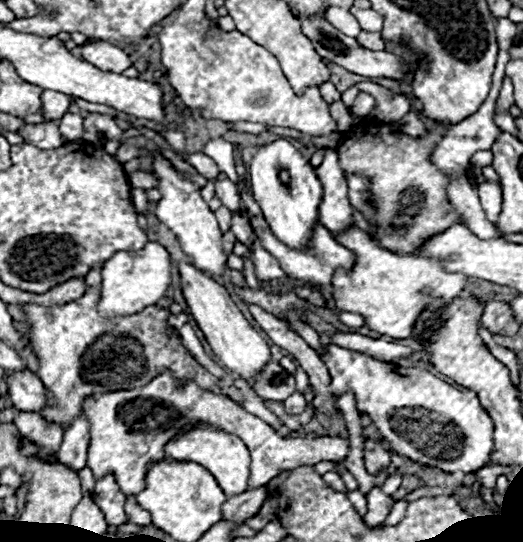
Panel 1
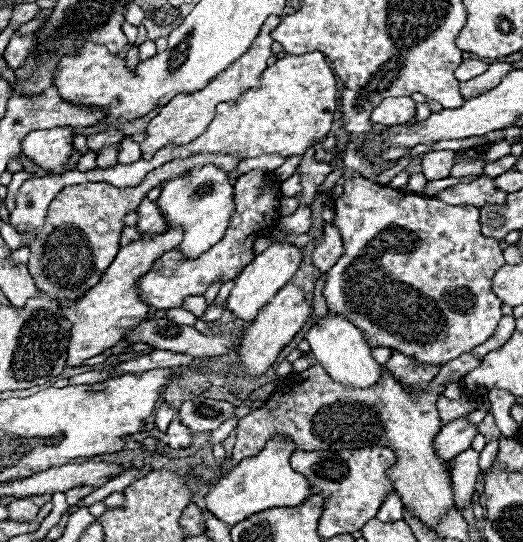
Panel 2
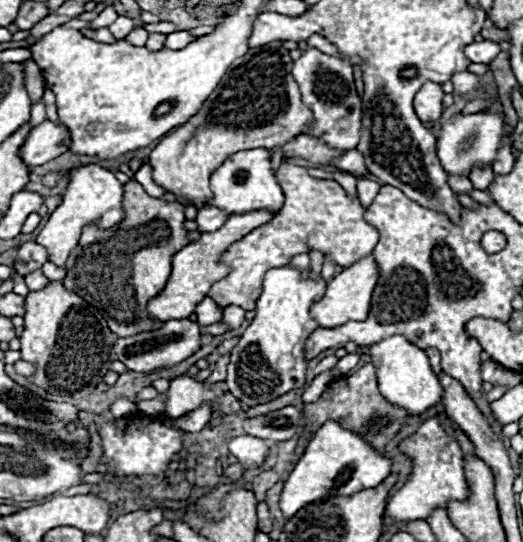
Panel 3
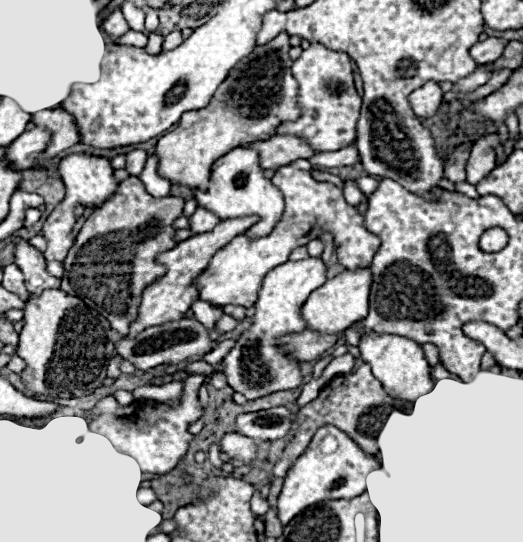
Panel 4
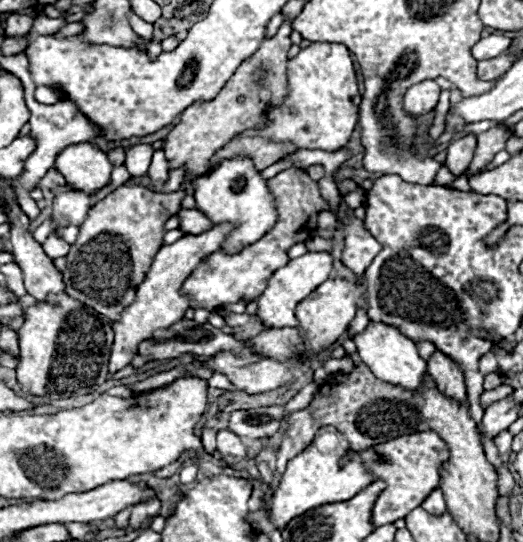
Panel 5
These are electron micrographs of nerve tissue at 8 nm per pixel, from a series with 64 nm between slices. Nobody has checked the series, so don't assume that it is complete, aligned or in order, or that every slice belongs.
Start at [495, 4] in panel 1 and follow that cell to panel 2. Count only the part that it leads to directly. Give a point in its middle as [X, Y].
[1, 16]

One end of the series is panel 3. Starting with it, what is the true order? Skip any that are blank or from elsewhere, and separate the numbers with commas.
3, 4, 5, 2, 1

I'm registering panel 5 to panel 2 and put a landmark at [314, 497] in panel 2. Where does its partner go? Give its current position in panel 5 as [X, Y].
[360, 488]

